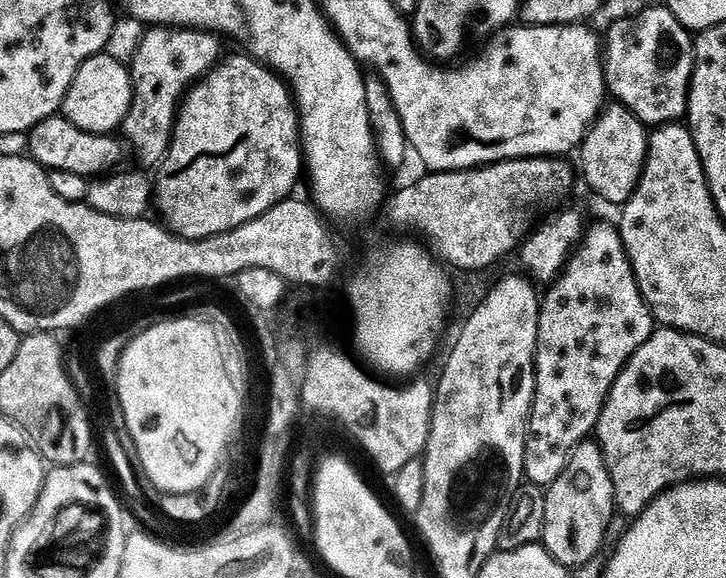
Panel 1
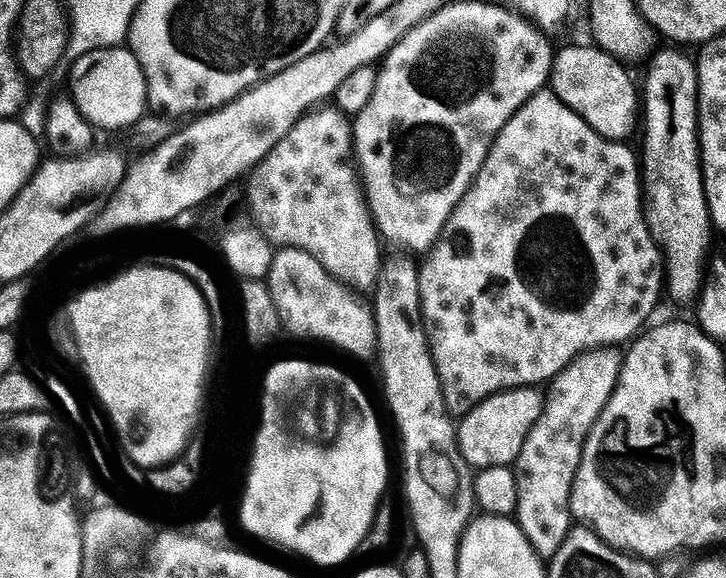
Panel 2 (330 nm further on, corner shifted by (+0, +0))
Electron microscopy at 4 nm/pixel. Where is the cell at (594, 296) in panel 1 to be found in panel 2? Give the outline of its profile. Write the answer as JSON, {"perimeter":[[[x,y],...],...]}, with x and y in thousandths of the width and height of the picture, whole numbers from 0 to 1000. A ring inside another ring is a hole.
{"perimeter":[[[844,599],[840,602],[824,602],[818,609],[806,609],[804,614],[791,625],[782,637],[774,638],[767,649],[764,657],[759,659],[758,673],[760,671],[760,685],[758,678],[758,690],[749,701],[749,715],[747,723],[736,737],[736,744],[730,747],[722,770],[719,772],[719,785],[713,785],[708,804],[711,820],[711,832],[713,834],[713,875],[711,877],[711,891],[708,894],[716,915],[725,924],[725,931],[733,939],[733,950],[738,953],[740,960],[745,965],[759,965],[764,962],[766,953],[775,945],[782,929],[782,922],[791,912],[791,894],[788,889],[788,843],[793,832],[796,820],[796,806],[802,799],[802,785],[804,784],[804,768],[810,761],[810,753],[815,747],[815,740],[824,730],[824,723],[835,709],[835,702],[840,696],[840,689],[846,682],[848,664],[854,659],[854,642],[860,631],[861,611],[853,600]]]}

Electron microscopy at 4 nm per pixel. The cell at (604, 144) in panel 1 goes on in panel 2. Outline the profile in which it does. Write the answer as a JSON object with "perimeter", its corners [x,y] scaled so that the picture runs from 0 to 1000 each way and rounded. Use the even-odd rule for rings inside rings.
{"perimeter":[[[825,80],[814,81],[777,83],[764,92],[758,157],[836,242],[864,244],[864,235],[879,221],[879,189],[884,180],[879,145],[850,99]]]}

